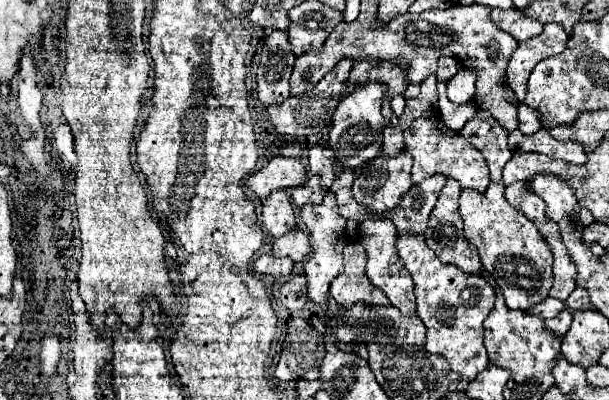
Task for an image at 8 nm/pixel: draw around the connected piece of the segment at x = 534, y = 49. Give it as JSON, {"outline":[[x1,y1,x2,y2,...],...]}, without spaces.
{"outline":[[544,24,544,30,540,36,520,42,518,50,510,58,508,72,506,72,508,86,514,90,516,100,520,104,526,98,528,76,534,70,534,66,540,60,562,52,566,48,566,40,568,40,568,34,564,32,564,28,560,24]]}

